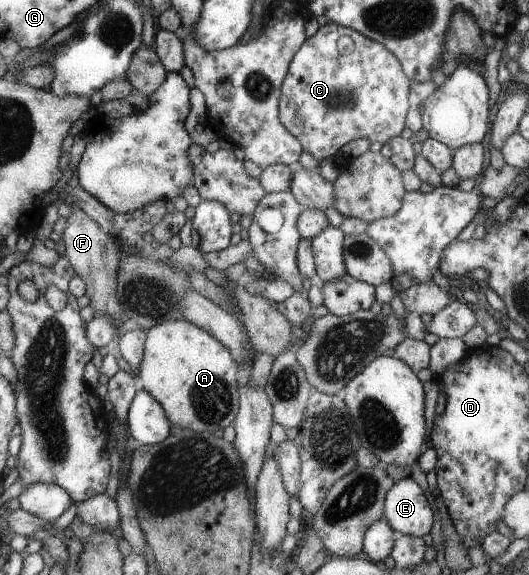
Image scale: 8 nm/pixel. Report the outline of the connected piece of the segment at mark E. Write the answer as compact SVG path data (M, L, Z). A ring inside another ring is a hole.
M410 476L396 481L387 492L382 517L395 533L418 538L429 533L434 523L434 511L428 499Z

